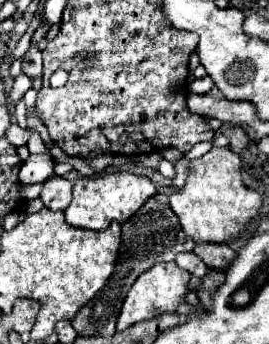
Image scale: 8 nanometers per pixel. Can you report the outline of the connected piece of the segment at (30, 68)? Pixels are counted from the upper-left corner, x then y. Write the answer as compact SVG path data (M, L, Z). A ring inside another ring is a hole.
M30 45L22 59L22 73L26 73L30 79L40 79L42 77L42 51L38 45Z

